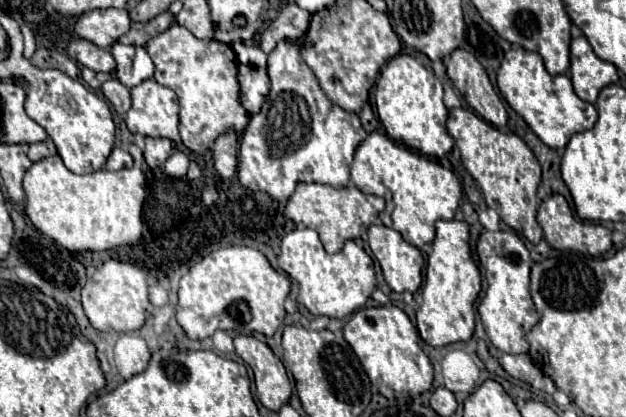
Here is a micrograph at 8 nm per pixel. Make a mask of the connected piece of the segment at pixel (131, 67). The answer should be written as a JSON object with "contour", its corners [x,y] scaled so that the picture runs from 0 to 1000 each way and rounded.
{"contour":[[[182,103],[179,108],[179,132],[188,151],[185,185],[204,213],[217,209],[220,199],[227,199],[227,194],[233,194],[246,180],[246,151],[243,151],[243,141],[240,141],[240,132],[233,127],[230,113]]]}

